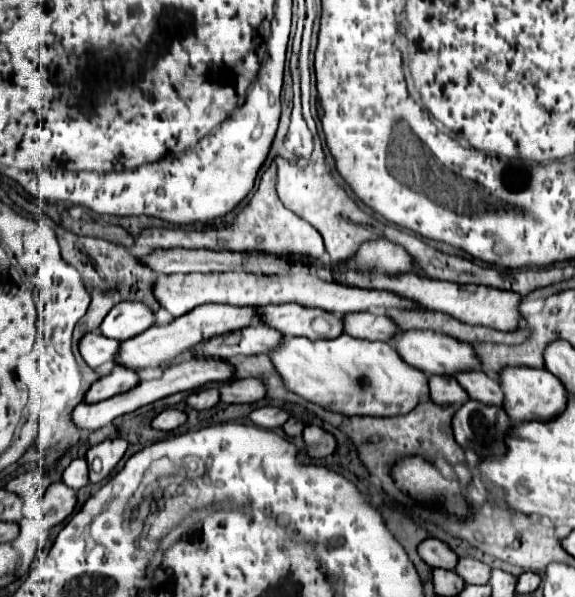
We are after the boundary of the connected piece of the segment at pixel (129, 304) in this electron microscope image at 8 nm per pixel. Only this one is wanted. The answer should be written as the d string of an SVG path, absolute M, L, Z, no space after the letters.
M121 301L117 303L109 315L101 323L101 333L105 337L127 341L137 333L143 333L155 323L155 313L149 305L141 301Z

